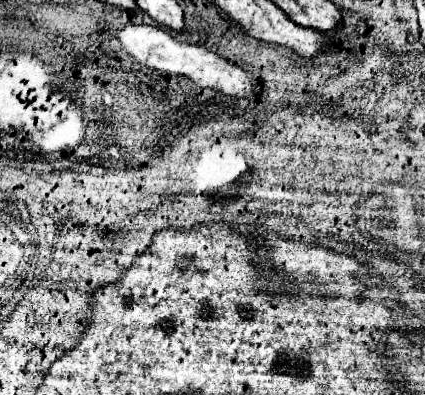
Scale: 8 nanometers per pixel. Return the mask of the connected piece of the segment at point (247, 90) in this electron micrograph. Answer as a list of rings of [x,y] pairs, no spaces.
[[[128,24],[126,28],[120,30],[118,38],[122,42],[122,48],[130,56],[134,56],[140,64],[154,68],[154,70],[174,74],[174,76],[184,76],[200,88],[212,88],[212,90],[220,92],[222,96],[230,96],[230,98],[248,98],[254,90],[252,76],[246,70],[242,70],[240,66],[220,58],[218,54],[214,54],[212,50],[208,50],[204,46],[190,44],[190,42],[178,42],[168,32],[164,32],[156,26],[146,26],[146,24],[132,26],[132,24]]]

